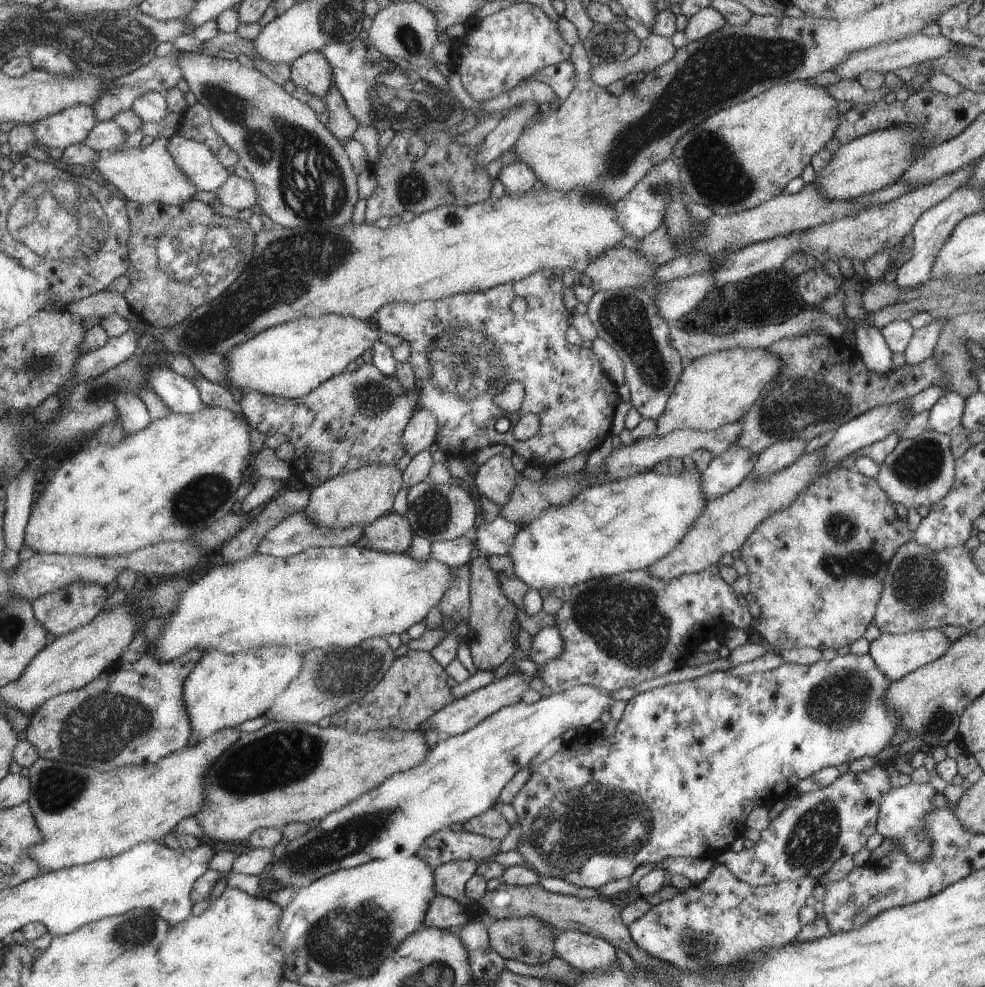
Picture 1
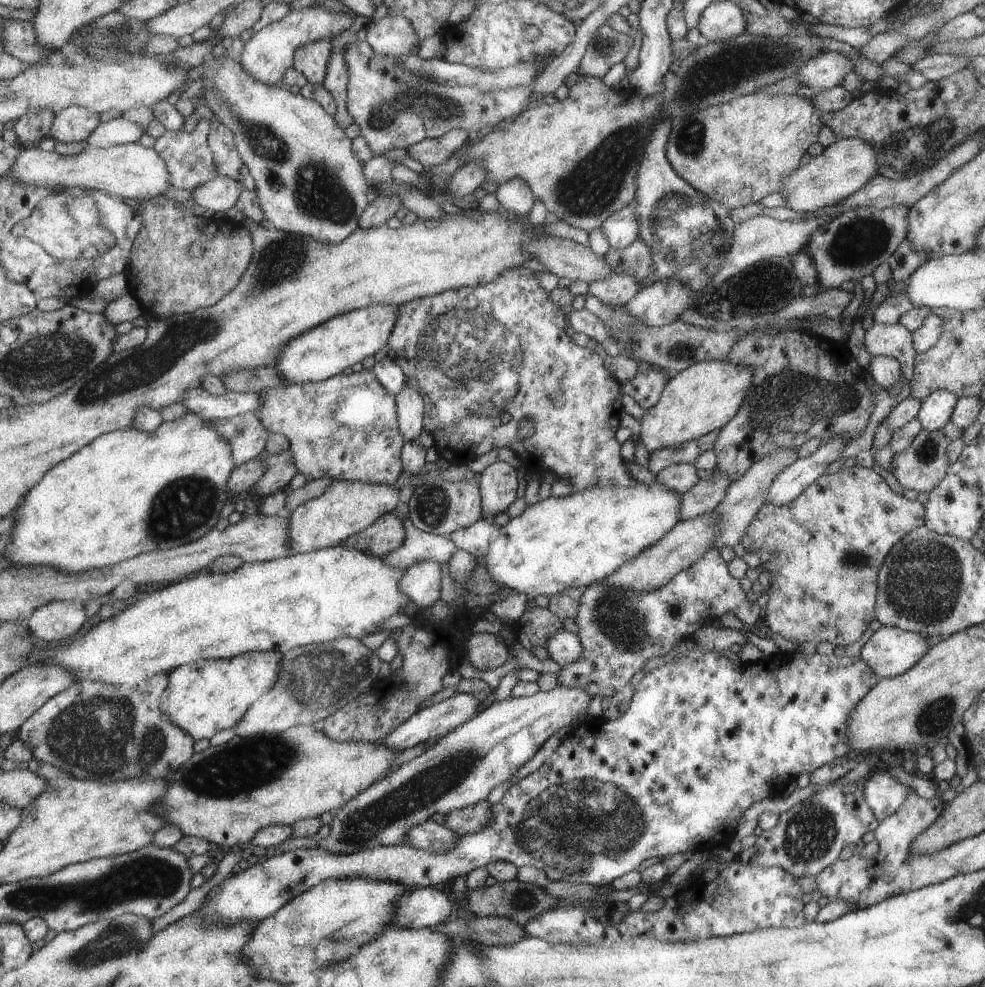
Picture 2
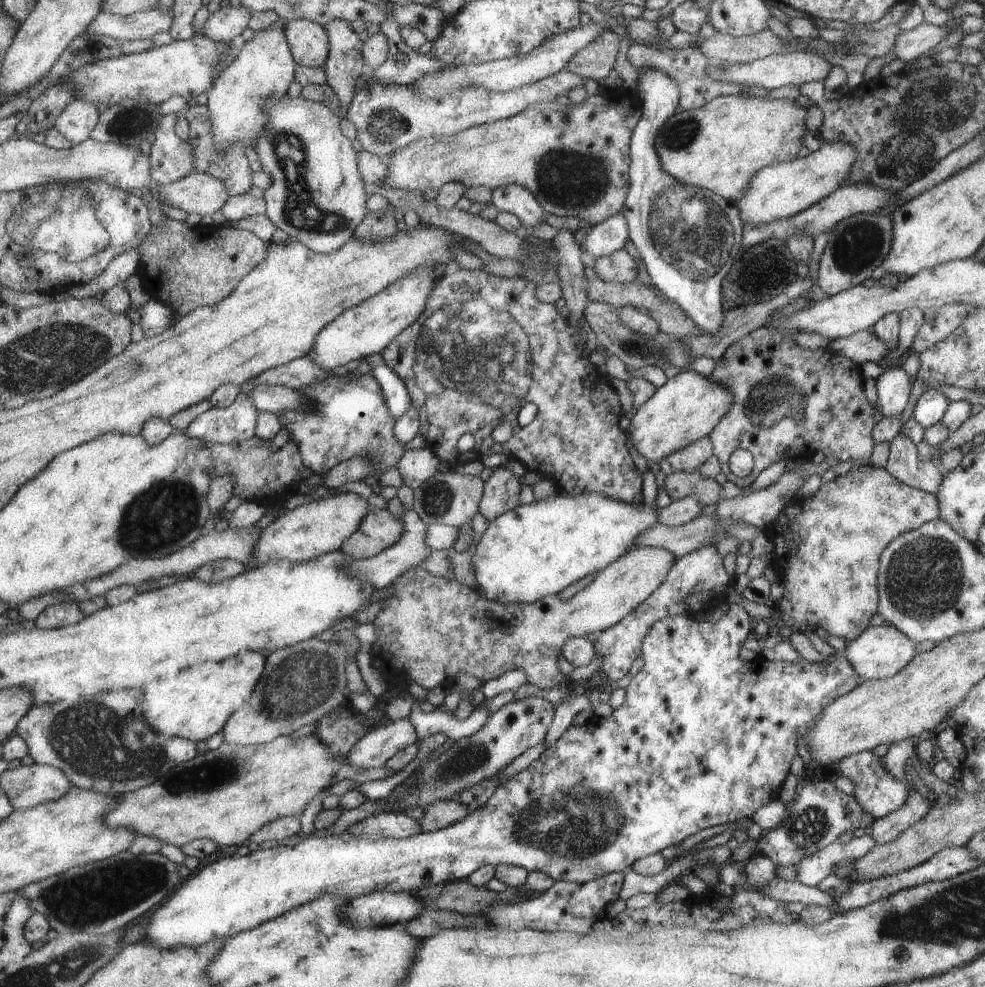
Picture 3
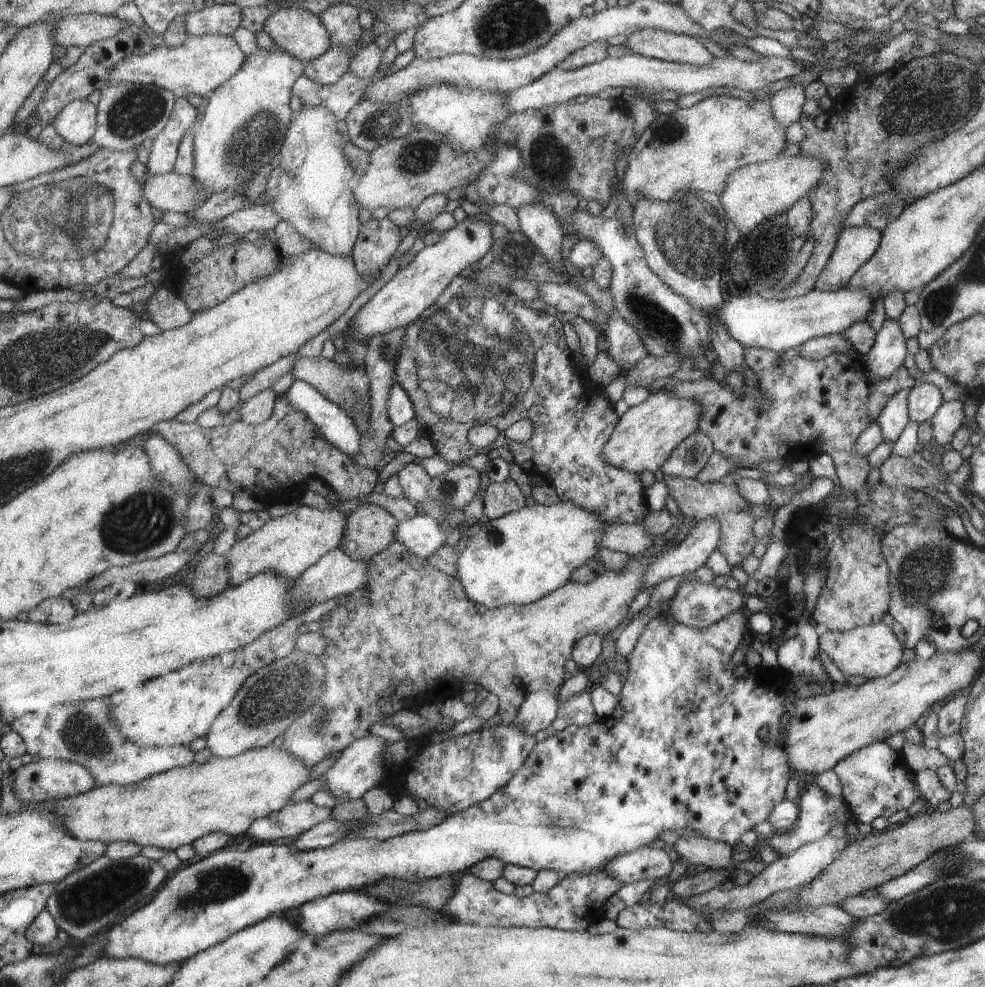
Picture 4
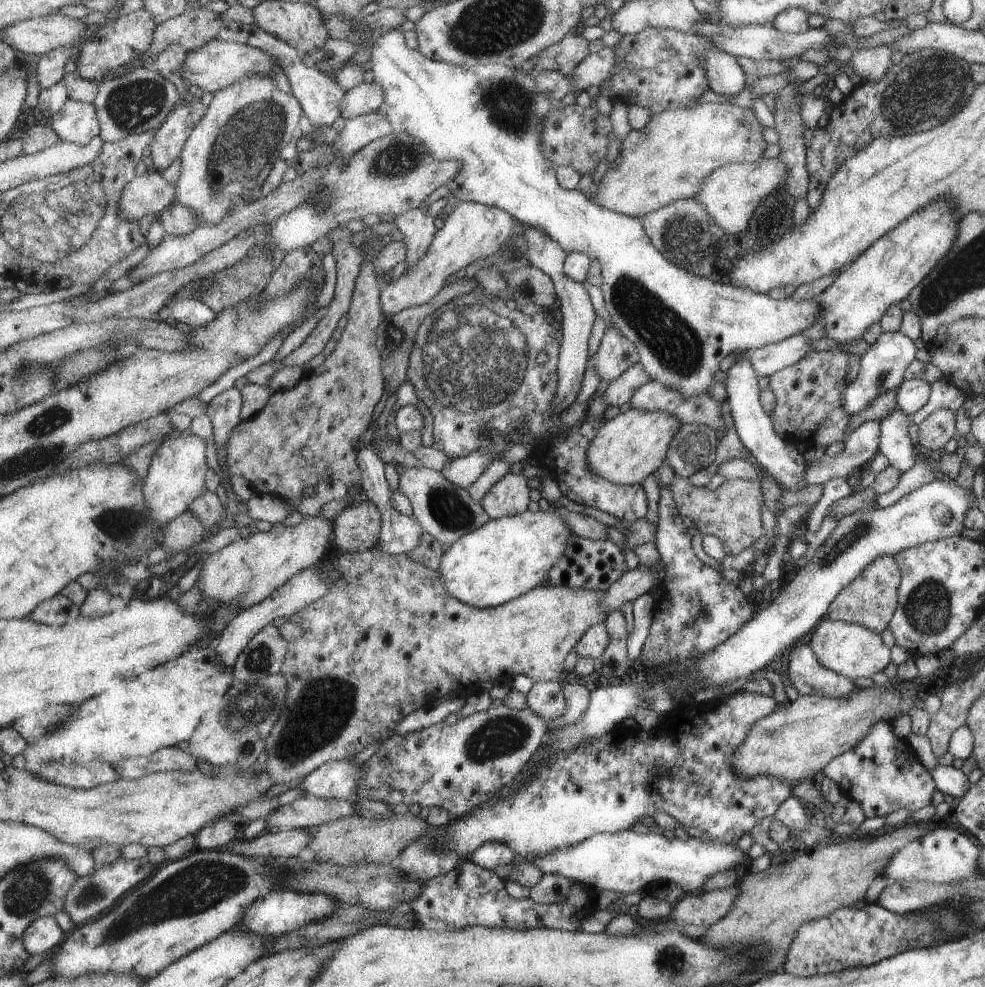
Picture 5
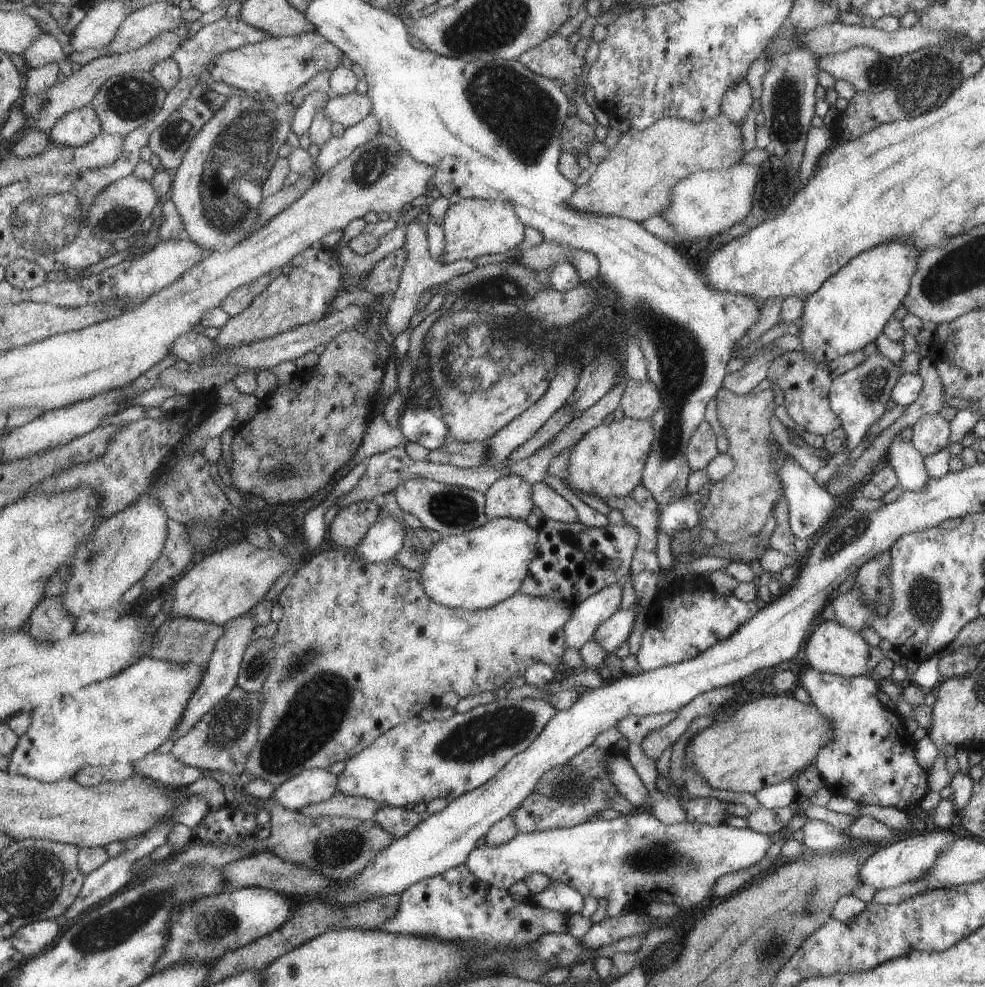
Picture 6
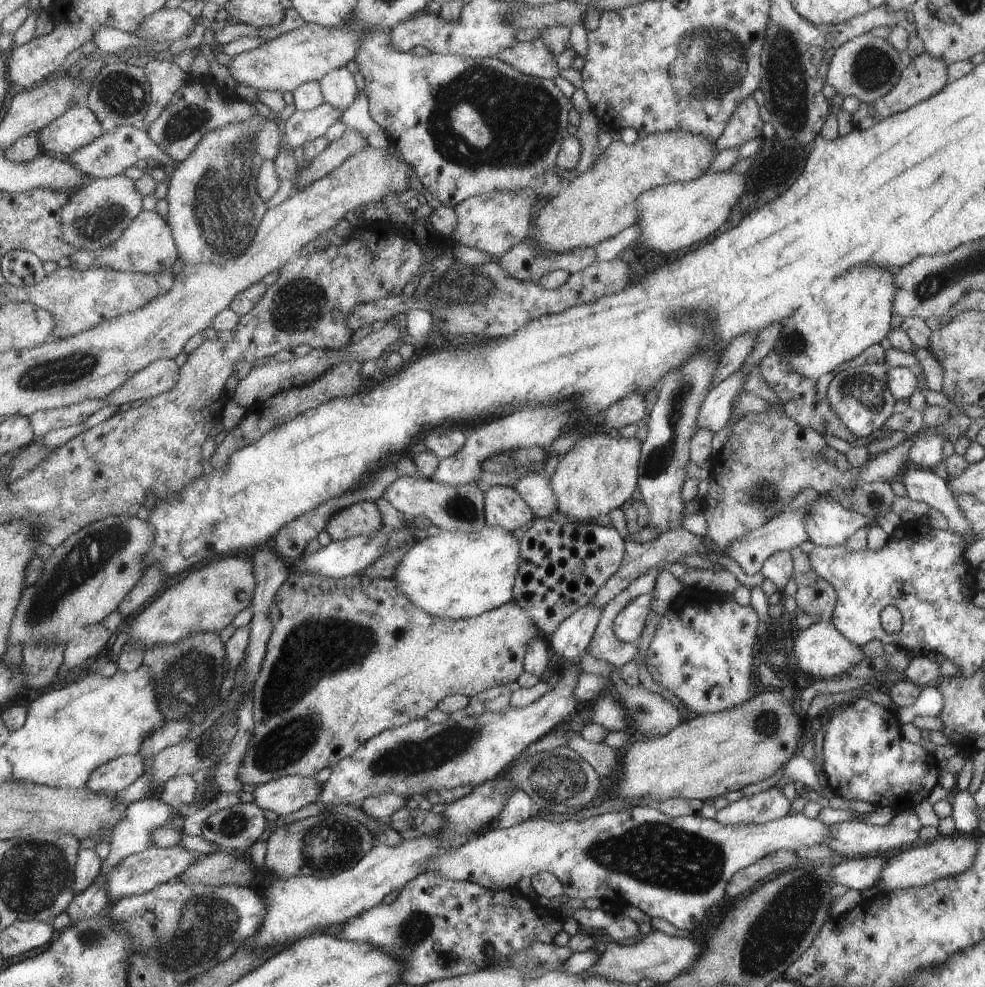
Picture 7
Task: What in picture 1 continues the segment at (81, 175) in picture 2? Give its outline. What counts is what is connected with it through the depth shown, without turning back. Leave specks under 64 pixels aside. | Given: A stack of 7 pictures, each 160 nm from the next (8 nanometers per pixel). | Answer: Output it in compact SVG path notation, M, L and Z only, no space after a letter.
M160 137L146 148L128 148L113 152L97 162L91 162L89 166L101 174L106 182L118 188L127 200L143 205L162 203L168 206L182 206L185 202L194 200L198 190L175 162L167 148L168 143L169 139Z

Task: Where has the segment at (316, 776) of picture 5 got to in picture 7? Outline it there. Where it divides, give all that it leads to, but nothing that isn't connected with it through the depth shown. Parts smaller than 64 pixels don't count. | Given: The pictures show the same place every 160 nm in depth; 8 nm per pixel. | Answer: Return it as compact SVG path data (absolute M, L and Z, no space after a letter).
M287 776L257 785L253 790L253 803L283 817L313 803L321 785L315 776Z

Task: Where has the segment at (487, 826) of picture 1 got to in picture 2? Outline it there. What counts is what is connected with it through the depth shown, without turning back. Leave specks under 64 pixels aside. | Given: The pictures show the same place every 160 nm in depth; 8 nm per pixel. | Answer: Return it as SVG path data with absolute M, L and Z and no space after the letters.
M483 799L471 807L451 811L445 814L444 825L457 833L459 837L462 835L474 835L484 829L492 819L490 806L490 802Z

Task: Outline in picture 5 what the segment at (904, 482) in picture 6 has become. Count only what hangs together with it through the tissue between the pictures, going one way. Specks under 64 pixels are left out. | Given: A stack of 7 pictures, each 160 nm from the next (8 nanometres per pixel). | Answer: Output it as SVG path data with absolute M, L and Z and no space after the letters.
M897 408L879 423L878 452L887 458L889 466L900 473L909 470L914 462L914 446L907 435L909 426L906 414Z

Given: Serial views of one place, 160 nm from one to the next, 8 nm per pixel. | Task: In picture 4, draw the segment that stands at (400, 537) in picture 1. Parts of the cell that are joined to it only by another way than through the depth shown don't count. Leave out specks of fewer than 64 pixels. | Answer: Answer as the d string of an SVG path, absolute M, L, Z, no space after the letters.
M363 504L346 515L346 529L338 548L352 560L367 561L371 556L388 548L394 540L395 518L386 509Z

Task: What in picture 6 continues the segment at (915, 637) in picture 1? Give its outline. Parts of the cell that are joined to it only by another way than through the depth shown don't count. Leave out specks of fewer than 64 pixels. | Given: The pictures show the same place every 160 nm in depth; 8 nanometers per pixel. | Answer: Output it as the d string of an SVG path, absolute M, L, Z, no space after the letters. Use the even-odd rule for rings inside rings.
M834 619L823 620L815 625L811 635L807 636L803 656L805 667L813 668L815 672L827 672L827 674L846 678L865 674L865 666L867 666L867 672L871 672L877 666L877 663L885 657L894 661L897 665L903 659L893 649L883 652L878 646L874 646L873 648L871 648L870 644L865 646L860 632L855 632L851 628L845 628L845 626L837 624ZM865 656L867 656L867 664L865 664Z

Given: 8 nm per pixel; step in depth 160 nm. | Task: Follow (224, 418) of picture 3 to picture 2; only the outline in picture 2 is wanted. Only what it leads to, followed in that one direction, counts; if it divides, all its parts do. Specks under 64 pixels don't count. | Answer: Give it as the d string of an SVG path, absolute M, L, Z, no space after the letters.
M239 413L237 418L209 422L214 424L224 439L232 442L237 466L264 451L269 433L253 413Z

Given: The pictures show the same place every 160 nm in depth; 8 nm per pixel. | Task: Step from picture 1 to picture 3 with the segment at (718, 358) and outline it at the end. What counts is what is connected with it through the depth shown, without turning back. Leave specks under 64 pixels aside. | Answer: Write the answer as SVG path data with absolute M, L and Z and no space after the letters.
M693 369L680 371L655 389L655 392L636 408L629 419L625 434L628 445L633 445L646 460L657 462L664 456L709 435L730 410L732 392L719 383L709 380Z

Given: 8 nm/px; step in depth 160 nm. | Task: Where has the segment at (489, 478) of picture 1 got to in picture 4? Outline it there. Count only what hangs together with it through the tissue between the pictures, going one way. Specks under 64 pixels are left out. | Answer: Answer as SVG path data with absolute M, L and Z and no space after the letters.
M507 478L503 482L492 482L483 492L483 515L487 519L498 519L508 513L521 510L525 498L519 486Z

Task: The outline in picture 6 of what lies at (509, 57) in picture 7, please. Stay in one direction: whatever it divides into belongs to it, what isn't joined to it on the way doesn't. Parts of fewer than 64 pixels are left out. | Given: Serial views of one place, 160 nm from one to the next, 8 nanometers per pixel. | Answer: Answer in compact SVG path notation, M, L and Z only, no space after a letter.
M556 34L518 55L516 60L538 76L562 80L567 89L579 82L581 64L585 64L573 54L568 38Z

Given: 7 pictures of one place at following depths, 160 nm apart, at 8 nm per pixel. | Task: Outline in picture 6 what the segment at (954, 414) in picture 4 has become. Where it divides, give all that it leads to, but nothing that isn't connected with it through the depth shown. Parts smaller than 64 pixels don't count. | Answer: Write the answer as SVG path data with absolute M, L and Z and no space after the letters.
M938 414L919 418L912 430L910 442L923 457L936 454L948 444L950 425Z

